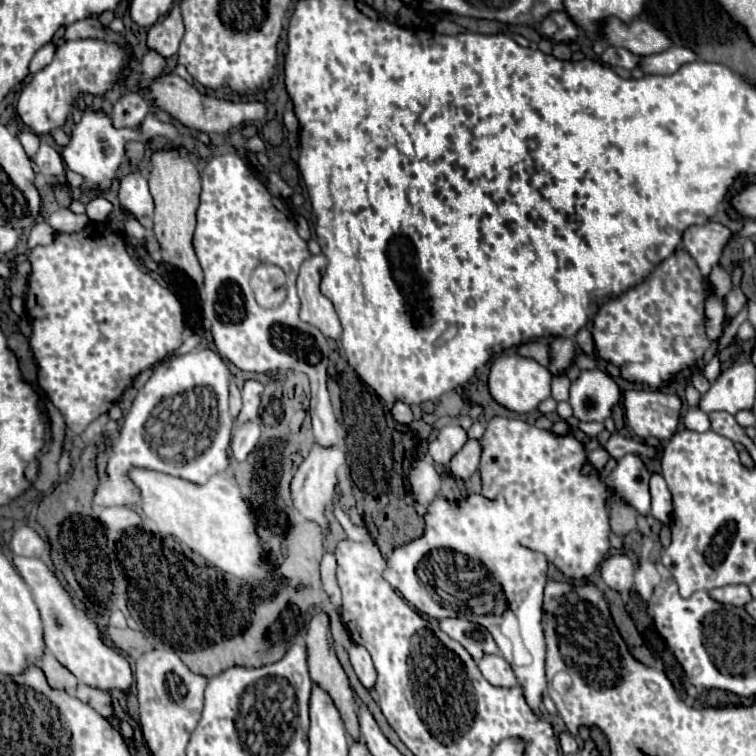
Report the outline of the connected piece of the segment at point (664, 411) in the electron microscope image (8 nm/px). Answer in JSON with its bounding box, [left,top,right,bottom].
[623,390,681,440]

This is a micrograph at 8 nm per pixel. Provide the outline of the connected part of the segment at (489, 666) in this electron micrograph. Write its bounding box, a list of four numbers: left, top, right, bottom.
[479,654,517,686]

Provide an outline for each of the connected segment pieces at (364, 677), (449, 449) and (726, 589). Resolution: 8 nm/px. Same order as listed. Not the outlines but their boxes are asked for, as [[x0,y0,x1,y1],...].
[[349,644,377,688],[429,426,467,466],[709,584,751,606]]

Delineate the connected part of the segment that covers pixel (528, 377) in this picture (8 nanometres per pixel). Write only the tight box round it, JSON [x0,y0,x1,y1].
[489,354,551,414]

